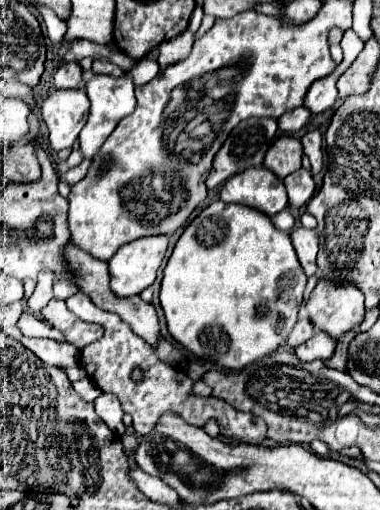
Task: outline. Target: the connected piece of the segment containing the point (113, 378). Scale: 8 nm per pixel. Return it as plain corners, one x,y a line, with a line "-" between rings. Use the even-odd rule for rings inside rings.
82,291
68,297
66,305
82,321
92,321
92,323
98,323
104,327
104,337
82,349
80,365
88,371
88,377
94,379
96,385
104,393
114,393
120,399
124,413
130,413
134,419
132,425
134,425
136,435
150,433
156,427
156,421
164,413
174,413
174,415
180,415
186,423
196,425
196,427
202,427
210,417
214,417
214,419
218,419
222,435
232,437
242,443
254,443
254,445
262,443
262,439
266,437
266,423
262,423
262,419
258,419
256,415
244,413
244,411
236,411
232,405
228,405
220,397
192,395
190,393
192,379
184,371
172,369
172,365
158,361
152,347
142,337
132,333
132,329
122,319
118,319
118,315
96,307
92,303
92,299
86,297
-
136,365
144,369
144,381
140,381
140,383
130,379
130,371

